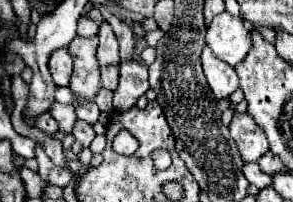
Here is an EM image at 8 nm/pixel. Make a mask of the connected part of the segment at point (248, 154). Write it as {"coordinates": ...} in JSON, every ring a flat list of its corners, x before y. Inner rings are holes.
{"coordinates":[[248,113,234,115,230,135,234,137,238,151,246,163,256,163,262,155,270,151,270,143,264,131,254,123,254,119,250,119]]}

